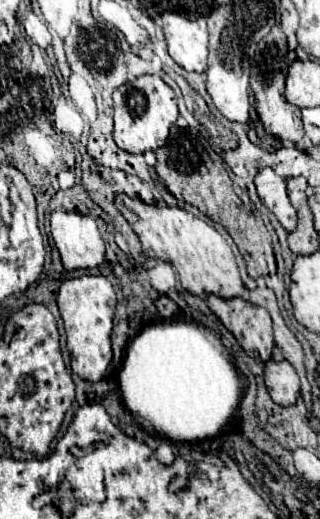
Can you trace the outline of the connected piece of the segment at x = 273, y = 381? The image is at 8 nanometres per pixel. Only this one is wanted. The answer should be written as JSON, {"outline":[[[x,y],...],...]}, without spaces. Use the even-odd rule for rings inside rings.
{"outline":[[[268,360],[264,362],[264,382],[268,394],[280,406],[290,406],[300,394],[300,380],[294,366],[286,360]]]}

